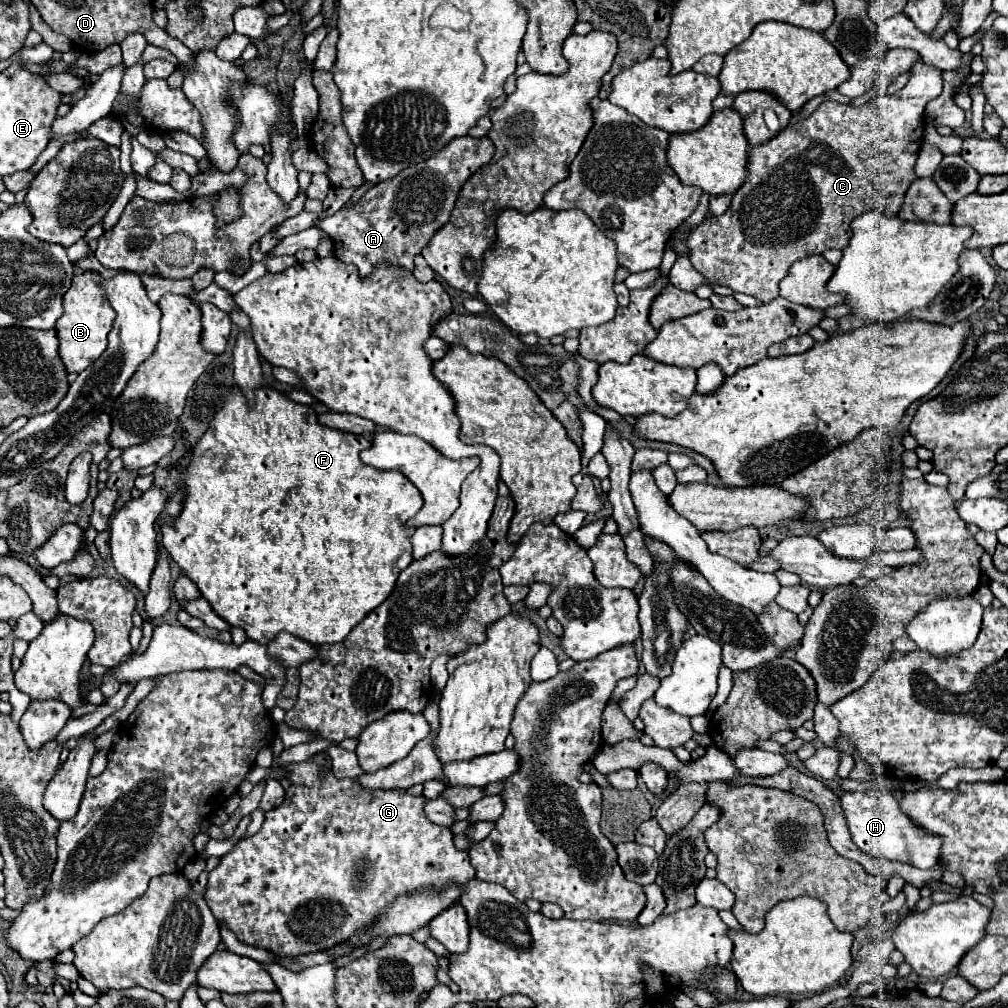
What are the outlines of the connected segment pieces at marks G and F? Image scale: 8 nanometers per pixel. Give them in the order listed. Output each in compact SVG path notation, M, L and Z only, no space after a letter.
M316 753L306 761L280 765L286 771L286 779L292 783L292 787L286 789L284 803L266 813L260 833L256 833L248 839L242 839L228 855L222 857L222 861L216 869L208 871L208 885L204 891L204 899L206 899L212 915L216 917L218 925L226 925L246 945L260 947L266 951L278 951L278 955L290 955L290 957L296 957L302 953L312 953L312 951L326 951L330 947L342 943L350 933L358 931L358 927L364 927L364 923L374 921L380 915L380 911L384 907L388 907L394 901L394 897L398 897L398 895L404 895L418 887L442 887L444 883L466 885L468 881L472 881L476 877L476 871L470 865L468 853L458 851L454 847L452 831L448 827L434 825L428 821L428 817L424 813L424 805L426 805L424 795L410 795L404 789L366 789L356 779L336 779L332 769L328 769L324 773L324 777L320 777L324 761L326 761L326 753Z
M260 387L256 391L254 405L250 405L244 395L234 389L230 391L222 411L218 411L218 415L214 417L214 423L210 423L206 435L200 439L198 447L194 449L190 467L182 473L182 483L186 483L186 507L172 525L162 527L162 545L178 563L178 567L192 579L200 595L210 603L212 611L228 625L244 629L250 641L258 645L268 645L280 631L288 631L316 647L326 643L340 643L370 611L374 611L392 593L398 573L412 563L410 537L414 529L406 529L404 523L412 519L424 505L420 491L416 487L408 487L410 483L402 473L378 471L370 465L364 465L360 461L360 451L366 447L370 447L370 441L362 435L358 437L352 433L322 427L312 407L298 405L276 389Z

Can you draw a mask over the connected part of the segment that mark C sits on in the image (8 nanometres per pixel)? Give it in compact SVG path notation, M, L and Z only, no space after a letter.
M916 63L912 67L912 75L910 75L906 87L902 87L898 93L876 97L876 99L868 101L868 105L862 105L862 107L842 105L838 101L826 101L814 113L810 113L806 119L802 119L800 123L788 123L776 137L772 137L770 141L766 141L762 145L752 147L750 153L748 153L748 157L750 157L750 161L748 161L750 175L746 179L746 183L732 195L732 203L730 203L728 211L722 217L714 217L710 221L704 221L702 225L698 225L690 233L688 245L690 245L690 261L692 261L694 269L700 271L710 283L726 285L732 291L740 291L740 293L756 297L760 303L770 303L772 299L778 297L778 283L786 277L792 263L796 263L796 261L800 261L804 257L810 257L810 255L822 255L828 249L844 249L848 245L848 241L850 241L850 235L852 235L850 233L850 223L858 215L862 215L866 211L872 211L872 209L880 209L888 217L898 215L900 209L902 209L904 195L906 195L910 183L916 179L914 165L916 165L918 151L920 151L922 141L924 141L924 107L926 107L928 101L936 99L940 93L942 93L942 71L934 71L934 67L926 67L926 63Z

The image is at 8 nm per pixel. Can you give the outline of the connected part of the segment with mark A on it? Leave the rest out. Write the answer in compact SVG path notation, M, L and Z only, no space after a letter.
M466 135L452 139L430 159L400 171L394 179L374 185L354 207L344 205L336 215L318 221L316 227L332 237L334 255L344 263L356 265L362 279L382 263L412 271L414 257L448 223L462 185L482 165L490 163L492 155L494 143L488 137L474 139Z

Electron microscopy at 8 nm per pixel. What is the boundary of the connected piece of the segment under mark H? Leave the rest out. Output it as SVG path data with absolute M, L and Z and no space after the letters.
M874 789L874 791L854 791L844 793L840 797L852 841L868 855L898 863L908 863L918 869L930 869L940 859L942 849L942 837L926 831L924 827L918 827L898 805L898 801L892 797L886 789Z

